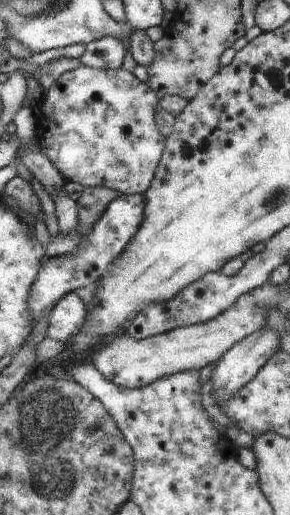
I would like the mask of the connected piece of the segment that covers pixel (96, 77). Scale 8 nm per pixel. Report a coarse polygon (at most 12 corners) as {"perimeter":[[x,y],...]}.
{"perimeter":[[80,67],[45,92],[40,152],[68,181],[142,195],[157,93]]}

